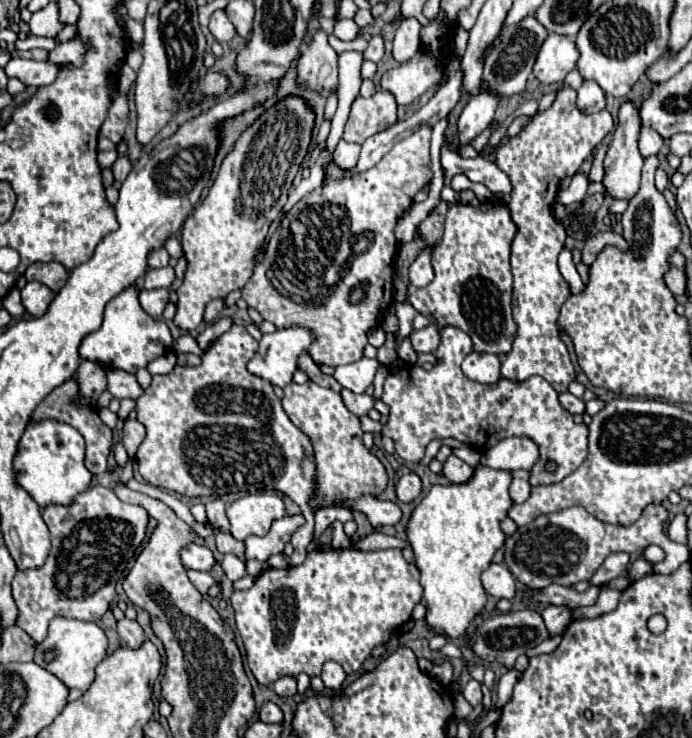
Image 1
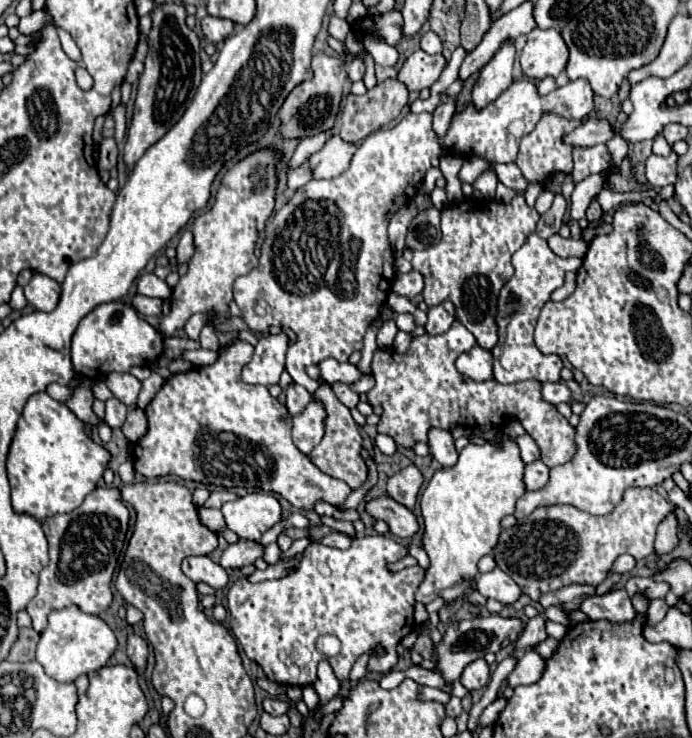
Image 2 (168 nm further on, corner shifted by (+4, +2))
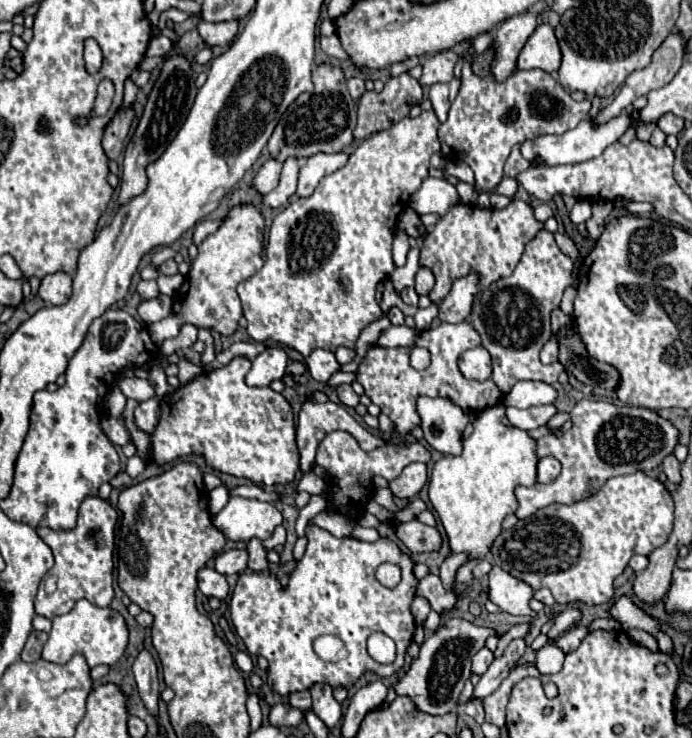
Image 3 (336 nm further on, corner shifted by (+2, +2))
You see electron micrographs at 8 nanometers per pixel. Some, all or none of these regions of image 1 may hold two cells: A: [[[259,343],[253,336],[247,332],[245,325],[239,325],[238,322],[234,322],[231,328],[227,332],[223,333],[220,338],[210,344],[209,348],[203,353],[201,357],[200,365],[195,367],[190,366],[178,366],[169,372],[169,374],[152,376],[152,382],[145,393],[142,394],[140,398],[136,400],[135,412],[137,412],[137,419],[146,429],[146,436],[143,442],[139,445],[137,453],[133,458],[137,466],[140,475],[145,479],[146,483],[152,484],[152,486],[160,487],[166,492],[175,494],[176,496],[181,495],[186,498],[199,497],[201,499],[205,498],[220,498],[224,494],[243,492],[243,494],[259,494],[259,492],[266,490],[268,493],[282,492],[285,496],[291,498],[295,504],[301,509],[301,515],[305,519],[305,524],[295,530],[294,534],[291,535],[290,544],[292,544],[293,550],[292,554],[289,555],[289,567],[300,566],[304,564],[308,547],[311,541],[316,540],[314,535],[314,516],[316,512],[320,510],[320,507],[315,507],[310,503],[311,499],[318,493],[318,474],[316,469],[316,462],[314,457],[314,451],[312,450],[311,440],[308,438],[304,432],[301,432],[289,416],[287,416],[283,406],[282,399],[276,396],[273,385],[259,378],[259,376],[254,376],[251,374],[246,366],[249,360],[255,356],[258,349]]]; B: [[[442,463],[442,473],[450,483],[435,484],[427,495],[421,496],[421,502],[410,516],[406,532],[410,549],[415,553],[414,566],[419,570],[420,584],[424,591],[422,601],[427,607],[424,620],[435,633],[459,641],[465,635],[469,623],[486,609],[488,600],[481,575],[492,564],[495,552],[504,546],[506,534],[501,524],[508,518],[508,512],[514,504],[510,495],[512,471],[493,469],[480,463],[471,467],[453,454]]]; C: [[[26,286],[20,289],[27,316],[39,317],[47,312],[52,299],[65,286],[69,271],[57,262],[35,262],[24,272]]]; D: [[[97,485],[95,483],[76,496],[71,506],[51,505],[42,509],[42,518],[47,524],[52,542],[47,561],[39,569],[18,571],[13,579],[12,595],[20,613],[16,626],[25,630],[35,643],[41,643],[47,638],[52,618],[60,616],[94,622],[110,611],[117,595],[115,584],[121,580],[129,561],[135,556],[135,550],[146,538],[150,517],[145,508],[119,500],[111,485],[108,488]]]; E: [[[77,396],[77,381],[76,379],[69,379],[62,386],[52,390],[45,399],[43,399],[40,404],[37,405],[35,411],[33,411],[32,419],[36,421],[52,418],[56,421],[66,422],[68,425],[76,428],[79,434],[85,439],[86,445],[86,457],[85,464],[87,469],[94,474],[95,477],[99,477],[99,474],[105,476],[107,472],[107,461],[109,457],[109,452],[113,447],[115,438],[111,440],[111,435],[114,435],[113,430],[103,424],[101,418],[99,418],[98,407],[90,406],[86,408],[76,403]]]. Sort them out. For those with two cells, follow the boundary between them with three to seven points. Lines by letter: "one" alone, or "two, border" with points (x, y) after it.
A: one
B: two, border (474, 467), (471, 475), (465, 481), (450, 483)
C: two, border (26, 281), (40, 281), (56, 294)
D: one
E: one

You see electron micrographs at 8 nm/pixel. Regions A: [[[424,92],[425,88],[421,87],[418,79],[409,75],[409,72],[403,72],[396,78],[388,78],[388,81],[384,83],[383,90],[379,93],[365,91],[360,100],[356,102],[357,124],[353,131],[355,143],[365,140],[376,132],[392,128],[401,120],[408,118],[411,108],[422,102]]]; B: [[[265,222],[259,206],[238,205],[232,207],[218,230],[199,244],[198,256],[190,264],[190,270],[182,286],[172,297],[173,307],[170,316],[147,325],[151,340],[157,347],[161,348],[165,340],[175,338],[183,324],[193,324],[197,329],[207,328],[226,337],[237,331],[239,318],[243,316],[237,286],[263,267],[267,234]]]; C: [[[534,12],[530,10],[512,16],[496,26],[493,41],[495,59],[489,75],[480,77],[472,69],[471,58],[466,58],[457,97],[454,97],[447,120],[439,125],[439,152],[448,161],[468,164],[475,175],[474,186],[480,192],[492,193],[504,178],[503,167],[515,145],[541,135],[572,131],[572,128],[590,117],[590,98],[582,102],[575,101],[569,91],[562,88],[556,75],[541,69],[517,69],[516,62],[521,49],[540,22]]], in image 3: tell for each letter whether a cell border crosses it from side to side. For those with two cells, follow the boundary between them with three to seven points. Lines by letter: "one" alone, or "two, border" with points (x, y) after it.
A: one
B: one
C: two, border (516, 69), (501, 80), (497, 80), (491, 72)

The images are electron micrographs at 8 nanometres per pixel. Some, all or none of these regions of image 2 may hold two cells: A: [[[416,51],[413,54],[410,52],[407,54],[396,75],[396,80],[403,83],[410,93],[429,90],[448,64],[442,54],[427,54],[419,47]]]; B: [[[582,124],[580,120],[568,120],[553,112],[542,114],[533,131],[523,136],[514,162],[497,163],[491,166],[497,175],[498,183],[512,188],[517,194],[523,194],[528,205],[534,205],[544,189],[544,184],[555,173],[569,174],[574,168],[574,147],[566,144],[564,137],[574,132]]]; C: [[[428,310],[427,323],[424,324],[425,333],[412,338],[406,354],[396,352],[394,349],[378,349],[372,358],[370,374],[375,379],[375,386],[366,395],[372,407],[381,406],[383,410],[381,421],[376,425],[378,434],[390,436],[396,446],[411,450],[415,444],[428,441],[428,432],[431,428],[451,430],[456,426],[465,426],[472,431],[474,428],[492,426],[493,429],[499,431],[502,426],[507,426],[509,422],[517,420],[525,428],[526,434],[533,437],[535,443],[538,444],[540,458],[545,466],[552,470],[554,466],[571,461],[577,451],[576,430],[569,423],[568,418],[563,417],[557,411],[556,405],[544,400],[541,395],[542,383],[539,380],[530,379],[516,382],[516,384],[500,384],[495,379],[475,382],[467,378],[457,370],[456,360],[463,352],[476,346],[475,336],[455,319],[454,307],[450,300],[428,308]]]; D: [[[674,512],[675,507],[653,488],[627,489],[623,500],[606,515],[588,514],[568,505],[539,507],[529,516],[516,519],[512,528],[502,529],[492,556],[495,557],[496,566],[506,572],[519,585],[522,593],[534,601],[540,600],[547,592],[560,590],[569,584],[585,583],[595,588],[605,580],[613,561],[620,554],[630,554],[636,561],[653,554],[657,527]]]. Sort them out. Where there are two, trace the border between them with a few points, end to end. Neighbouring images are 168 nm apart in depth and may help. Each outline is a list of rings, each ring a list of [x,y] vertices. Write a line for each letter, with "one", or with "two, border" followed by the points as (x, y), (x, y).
A: one
B: two, border (514, 162), (525, 181), (522, 193)
C: two, border (455, 319), (444, 332), (438, 335), (425, 333)
D: one

